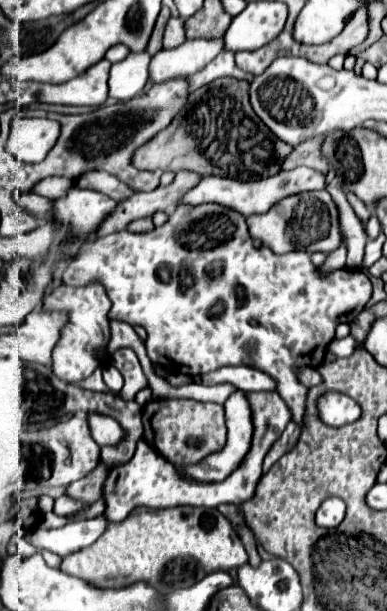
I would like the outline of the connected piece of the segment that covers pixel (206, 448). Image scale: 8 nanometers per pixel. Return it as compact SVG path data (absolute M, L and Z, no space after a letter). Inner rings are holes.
M158 400L156 406L158 410L152 416L150 426L154 432L154 446L166 460L174 462L176 466L196 464L209 454L222 450L226 442L224 406L194 400ZM188 438L198 438L202 444L198 448L190 448L186 444Z

